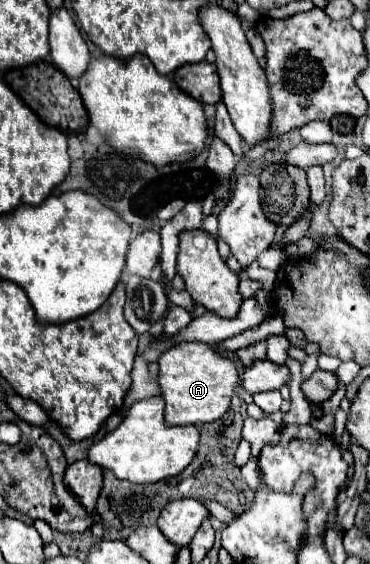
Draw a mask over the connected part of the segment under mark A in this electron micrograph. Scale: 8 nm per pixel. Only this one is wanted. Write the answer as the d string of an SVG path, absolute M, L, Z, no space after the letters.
M192 341L192 343L178 343L164 351L158 359L160 375L158 383L162 389L162 397L166 401L164 419L166 425L204 425L220 419L228 405L230 397L234 395L240 375L236 365L230 359L224 359L214 351L210 345Z

